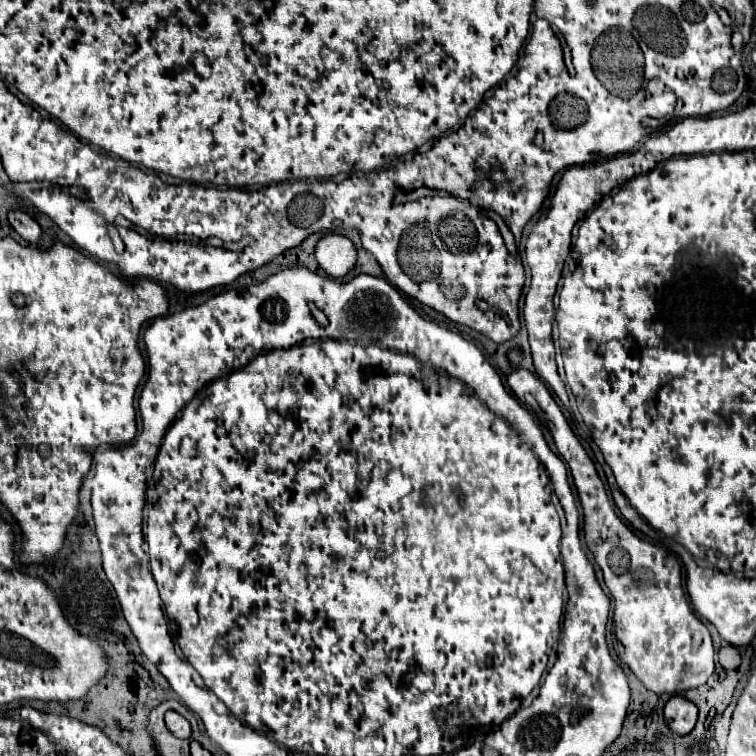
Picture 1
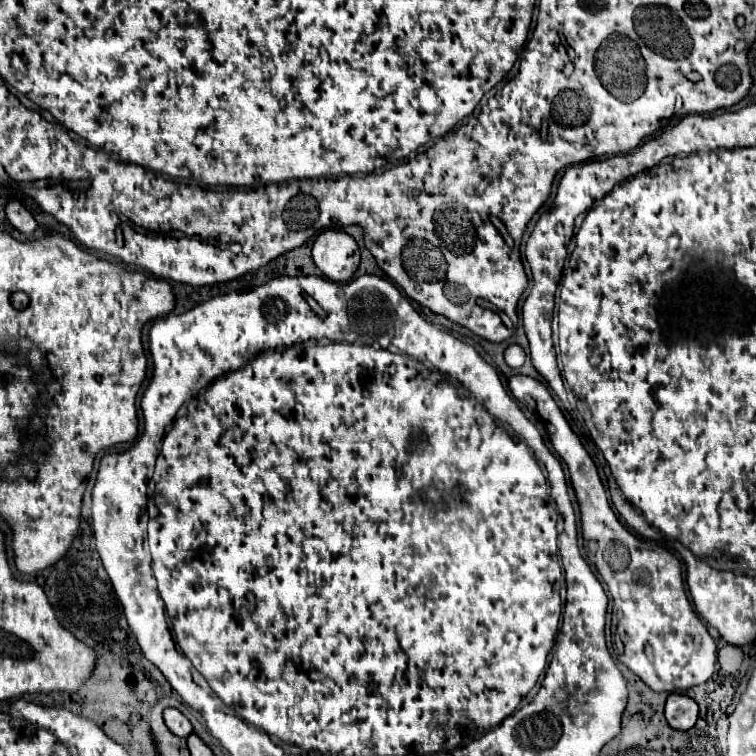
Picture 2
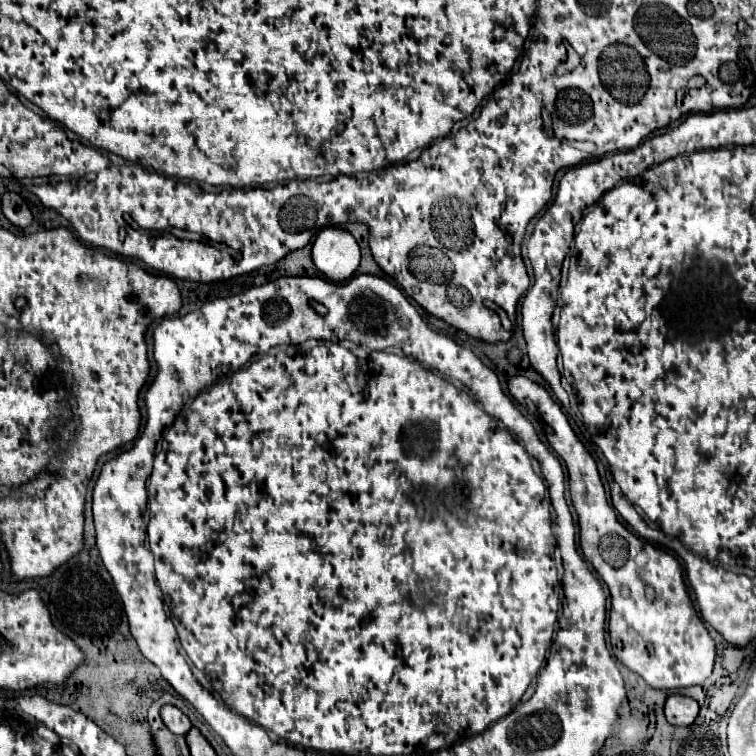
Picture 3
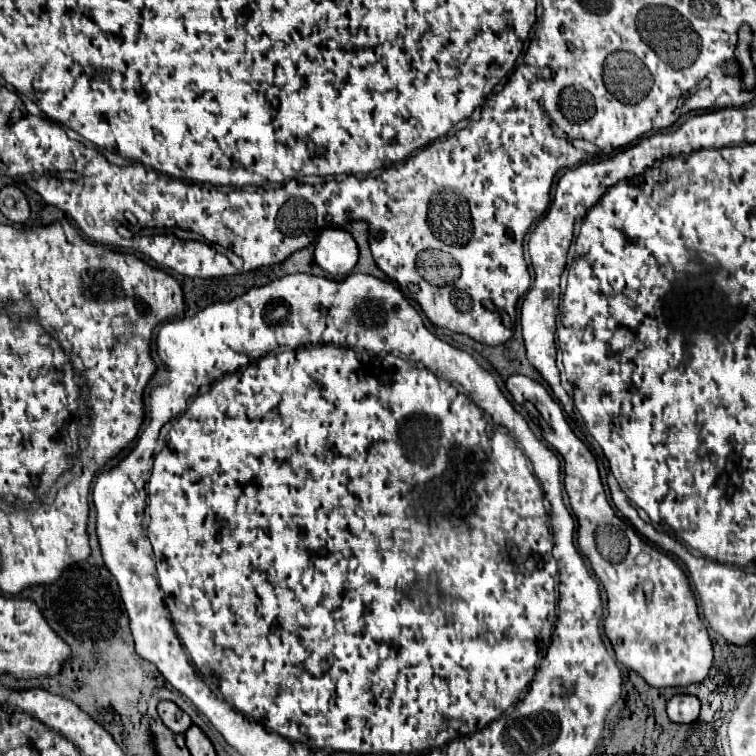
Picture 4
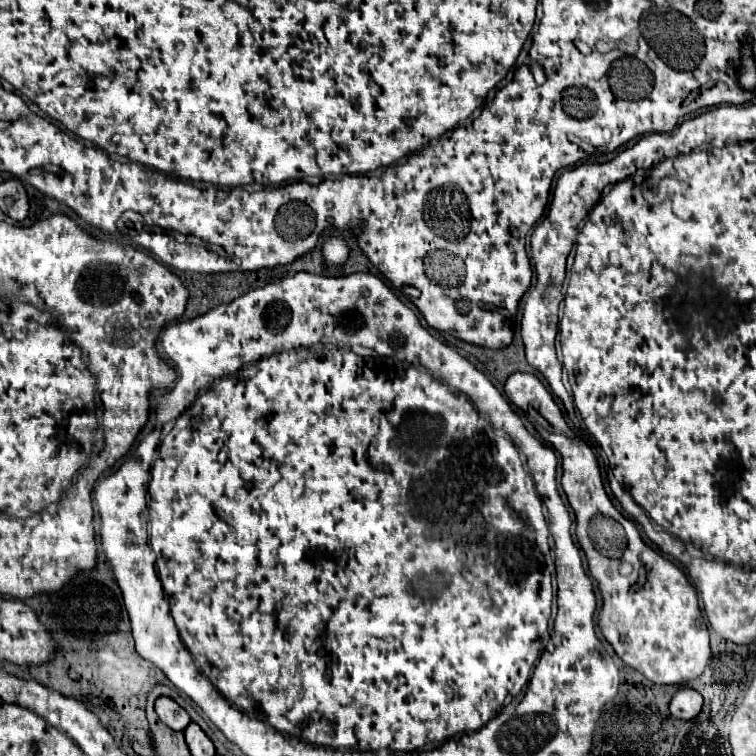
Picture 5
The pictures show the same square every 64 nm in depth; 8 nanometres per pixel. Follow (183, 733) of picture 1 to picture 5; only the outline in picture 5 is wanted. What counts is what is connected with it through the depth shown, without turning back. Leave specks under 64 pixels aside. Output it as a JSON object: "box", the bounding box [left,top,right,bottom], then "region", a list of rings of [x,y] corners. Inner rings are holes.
{"box":[156,696,190,730],"region":[[[160,696],[156,700],[156,714],[172,730],[184,730],[190,724],[188,712],[180,704],[176,704],[172,698],[168,698],[168,696]]]}

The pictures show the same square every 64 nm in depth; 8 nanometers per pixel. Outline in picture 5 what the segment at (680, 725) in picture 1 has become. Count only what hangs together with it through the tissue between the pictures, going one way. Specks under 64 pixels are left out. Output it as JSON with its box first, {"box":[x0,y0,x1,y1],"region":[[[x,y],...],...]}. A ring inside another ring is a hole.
{"box":[670,688,702,720],"region":[[[680,688],[670,702],[670,714],[672,718],[678,720],[692,720],[700,714],[700,710],[702,710],[702,696],[692,688]]]}

